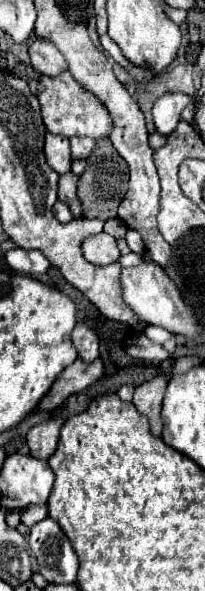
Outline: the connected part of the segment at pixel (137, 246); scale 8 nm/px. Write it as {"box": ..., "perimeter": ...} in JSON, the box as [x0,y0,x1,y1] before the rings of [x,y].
{"box":[125,230,145,256],"perimeter":[[[127,230],[127,236],[125,236],[125,240],[127,240],[127,244],[129,244],[129,248],[135,252],[135,254],[139,254],[139,256],[143,256],[145,254],[145,246],[143,246],[143,240],[141,240],[141,236],[135,232],[135,230]]]}

